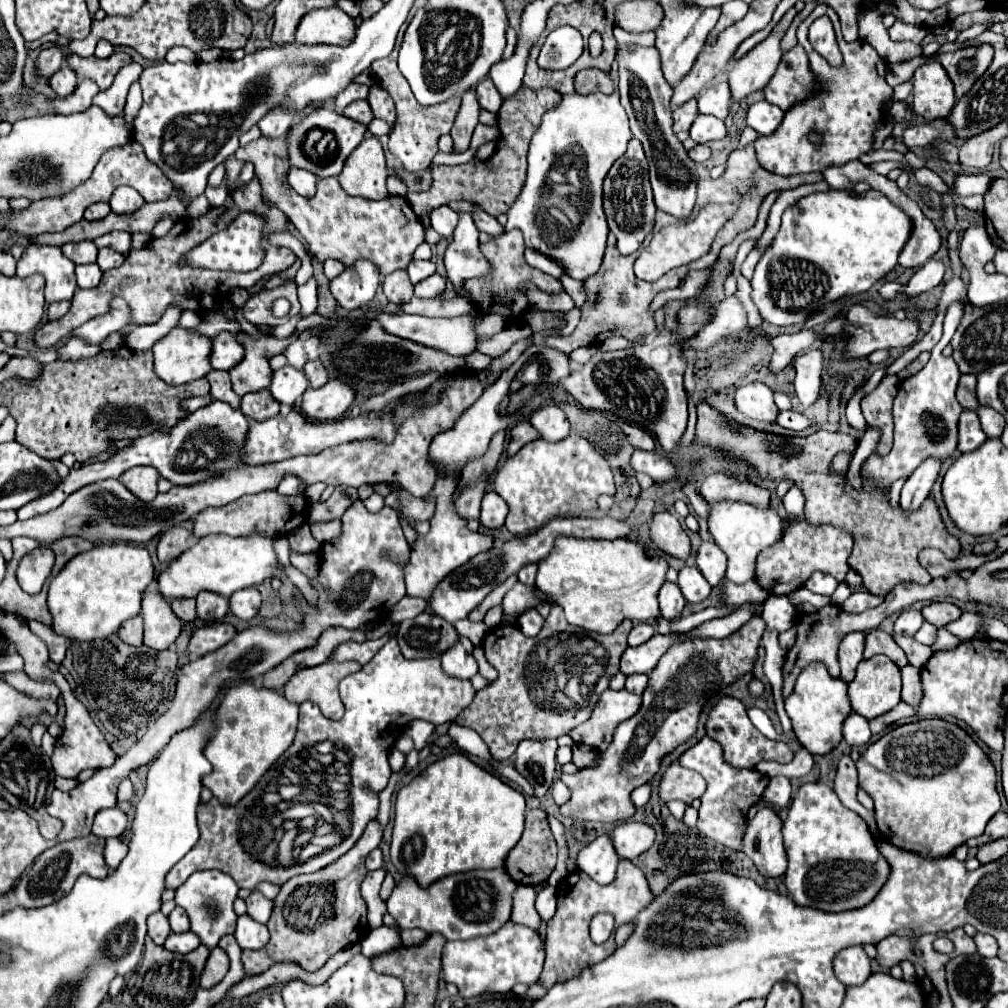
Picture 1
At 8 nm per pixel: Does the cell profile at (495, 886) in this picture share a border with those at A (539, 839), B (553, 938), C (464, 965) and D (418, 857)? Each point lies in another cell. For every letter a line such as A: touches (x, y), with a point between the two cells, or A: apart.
A: touches (509, 876)
B: apart
C: touches (479, 936)
D: touches (449, 874)

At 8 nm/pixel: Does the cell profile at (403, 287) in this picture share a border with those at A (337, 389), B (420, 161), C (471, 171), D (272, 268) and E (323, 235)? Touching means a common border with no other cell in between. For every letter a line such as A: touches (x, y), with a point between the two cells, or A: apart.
A: apart
B: apart
C: apart
D: apart
E: touches (394, 271)

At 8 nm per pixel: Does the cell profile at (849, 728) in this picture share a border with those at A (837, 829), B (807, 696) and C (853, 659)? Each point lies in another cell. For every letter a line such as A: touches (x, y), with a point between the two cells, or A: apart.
A: apart
B: touches (843, 724)
C: apart

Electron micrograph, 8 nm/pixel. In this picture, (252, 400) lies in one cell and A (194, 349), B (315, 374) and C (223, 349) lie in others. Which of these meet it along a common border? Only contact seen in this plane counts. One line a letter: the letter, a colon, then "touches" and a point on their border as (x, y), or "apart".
A: apart
B: apart
C: apart

